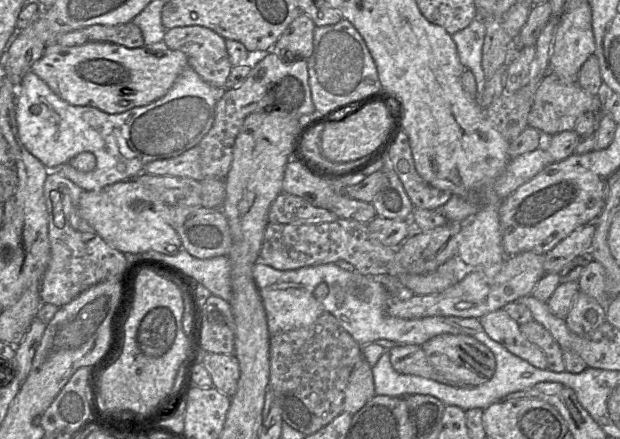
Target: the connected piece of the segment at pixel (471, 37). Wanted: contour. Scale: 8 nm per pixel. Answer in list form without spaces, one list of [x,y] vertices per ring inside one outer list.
[[[479,17],[466,28],[452,35],[461,64],[468,67],[475,76],[478,96],[483,93],[487,81],[482,68],[482,47],[485,35],[486,25]]]

